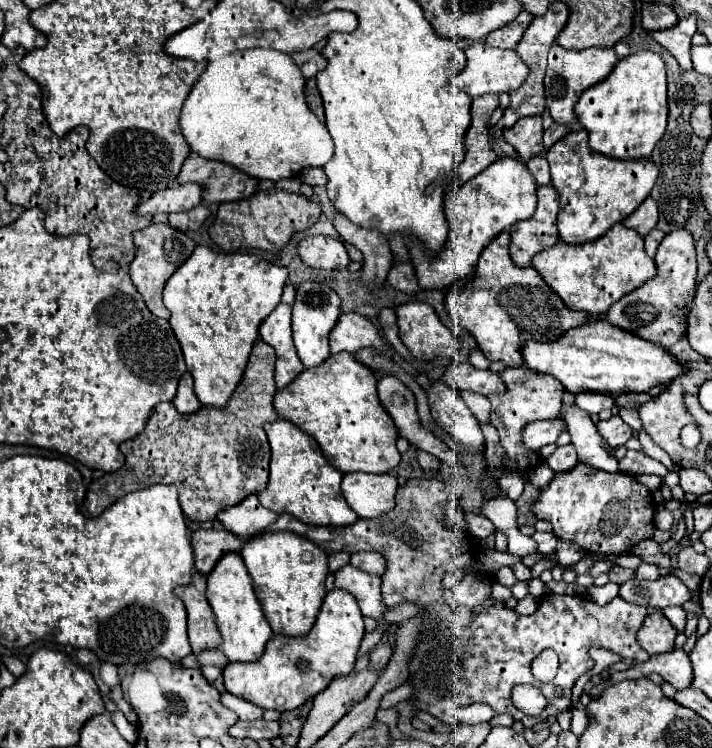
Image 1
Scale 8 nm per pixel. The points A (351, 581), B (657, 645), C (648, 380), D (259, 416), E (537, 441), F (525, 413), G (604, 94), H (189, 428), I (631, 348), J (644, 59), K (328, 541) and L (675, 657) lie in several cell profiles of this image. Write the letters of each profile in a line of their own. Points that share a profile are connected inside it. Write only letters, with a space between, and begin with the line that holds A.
A
B
C I
D H
E
F
G J
K
L

